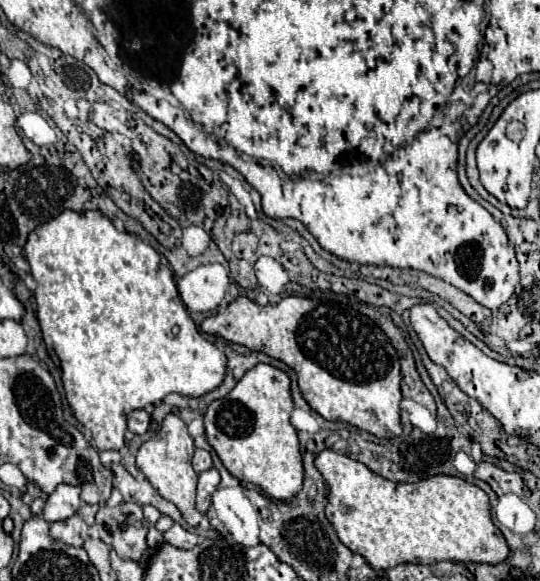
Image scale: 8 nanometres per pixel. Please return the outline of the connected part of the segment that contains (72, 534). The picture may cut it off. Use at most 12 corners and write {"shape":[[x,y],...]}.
{"shape":[[79,515],[51,523],[51,537],[81,547],[89,527]]}

